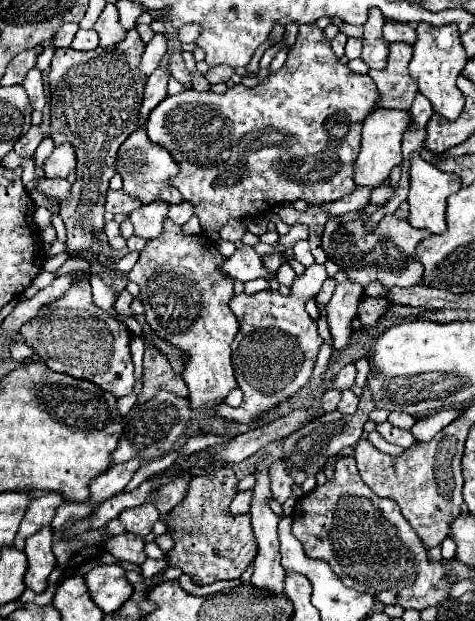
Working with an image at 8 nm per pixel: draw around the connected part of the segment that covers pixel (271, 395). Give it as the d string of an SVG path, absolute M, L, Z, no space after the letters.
M313 263L311 267L307 267L303 277L297 277L293 281L289 297L283 297L279 291L233 295L229 307L239 321L239 333L231 349L237 385L243 391L243 403L235 409L229 405L219 405L215 409L219 417L249 425L263 411L269 411L283 399L295 395L301 385L309 381L323 339L317 333L317 321L305 313L305 303L319 293L325 279L325 265Z

